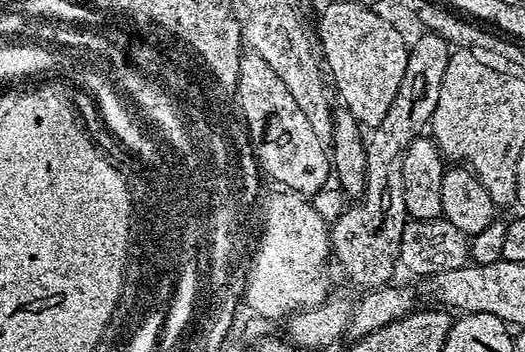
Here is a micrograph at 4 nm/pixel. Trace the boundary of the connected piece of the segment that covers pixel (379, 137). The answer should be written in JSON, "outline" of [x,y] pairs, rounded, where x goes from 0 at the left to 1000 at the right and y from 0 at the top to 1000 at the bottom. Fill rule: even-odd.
{"outline":[[[806,91],[796,119],[779,131],[777,190],[770,190],[770,224],[762,224],[762,250],[754,259],[754,281],[747,281],[747,304],[714,366],[703,369],[697,406],[697,528],[688,560],[646,611],[629,639],[629,702],[638,744],[651,750],[651,764],[697,827],[710,827],[745,795],[750,761],[760,761],[758,716],[762,713],[762,668],[770,668],[770,645],[777,625],[770,588],[770,440],[792,392],[813,375],[823,315],[830,315],[830,290],[838,284],[838,244],[846,239],[846,202],[853,202],[853,179],[861,131],[838,99]]]}

